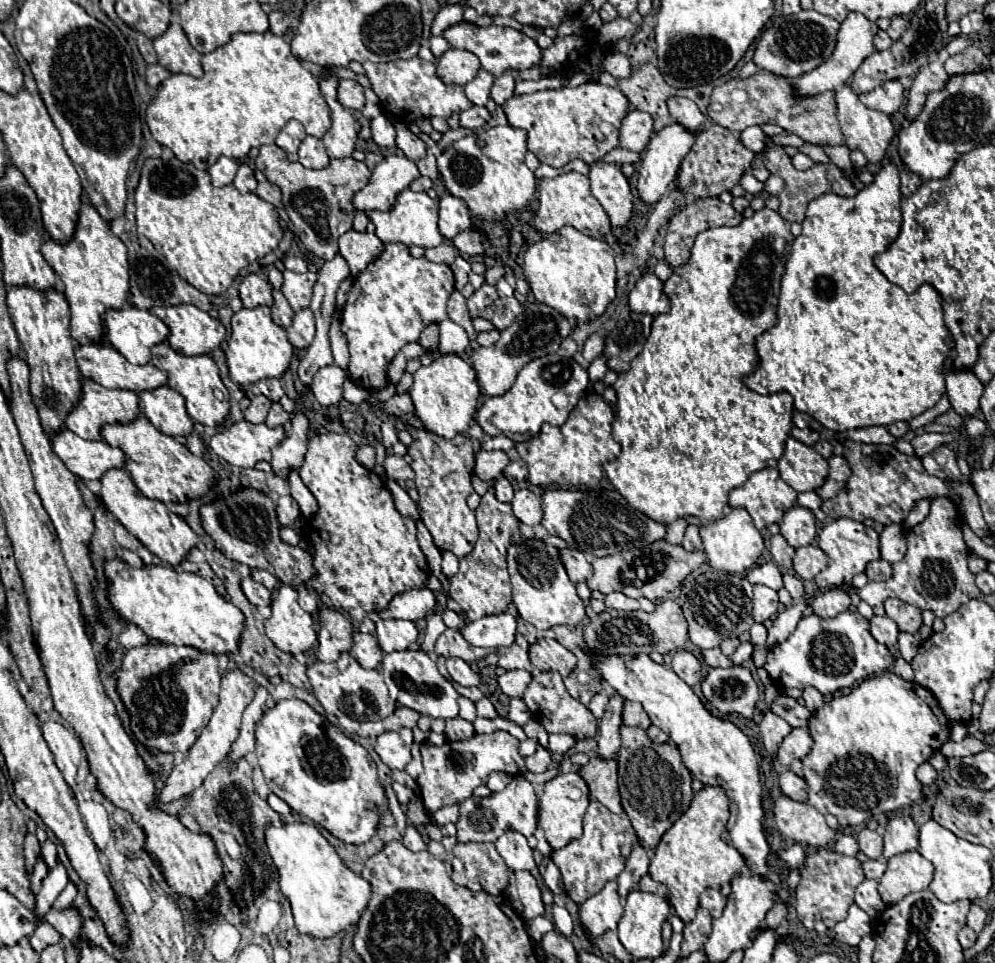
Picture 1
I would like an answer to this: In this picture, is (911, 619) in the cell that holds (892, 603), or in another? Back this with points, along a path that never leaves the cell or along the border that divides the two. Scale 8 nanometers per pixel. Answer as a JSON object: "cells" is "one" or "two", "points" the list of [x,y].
{"cells":"one","points":[[899,617]]}

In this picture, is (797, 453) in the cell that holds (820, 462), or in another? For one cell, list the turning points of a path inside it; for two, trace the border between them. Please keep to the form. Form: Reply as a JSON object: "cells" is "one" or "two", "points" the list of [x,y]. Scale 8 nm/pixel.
{"cells":"one","points":[[806,466]]}

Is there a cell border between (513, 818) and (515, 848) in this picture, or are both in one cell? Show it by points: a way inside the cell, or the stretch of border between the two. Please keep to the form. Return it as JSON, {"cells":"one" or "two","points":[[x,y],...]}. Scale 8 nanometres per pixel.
{"cells":"two","points":[[494,843],[494,841],[497,841],[498,837],[502,835],[502,833],[506,829],[513,829],[514,831],[520,832],[523,836],[527,837]]}

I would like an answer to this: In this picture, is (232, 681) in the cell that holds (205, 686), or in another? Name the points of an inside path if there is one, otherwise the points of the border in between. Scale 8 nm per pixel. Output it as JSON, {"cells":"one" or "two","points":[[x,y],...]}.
{"cells":"two","points":[[187,753],[193,747],[193,744],[197,742],[197,738],[203,732],[203,728],[209,723],[213,710],[219,703],[220,685],[224,674]]}

